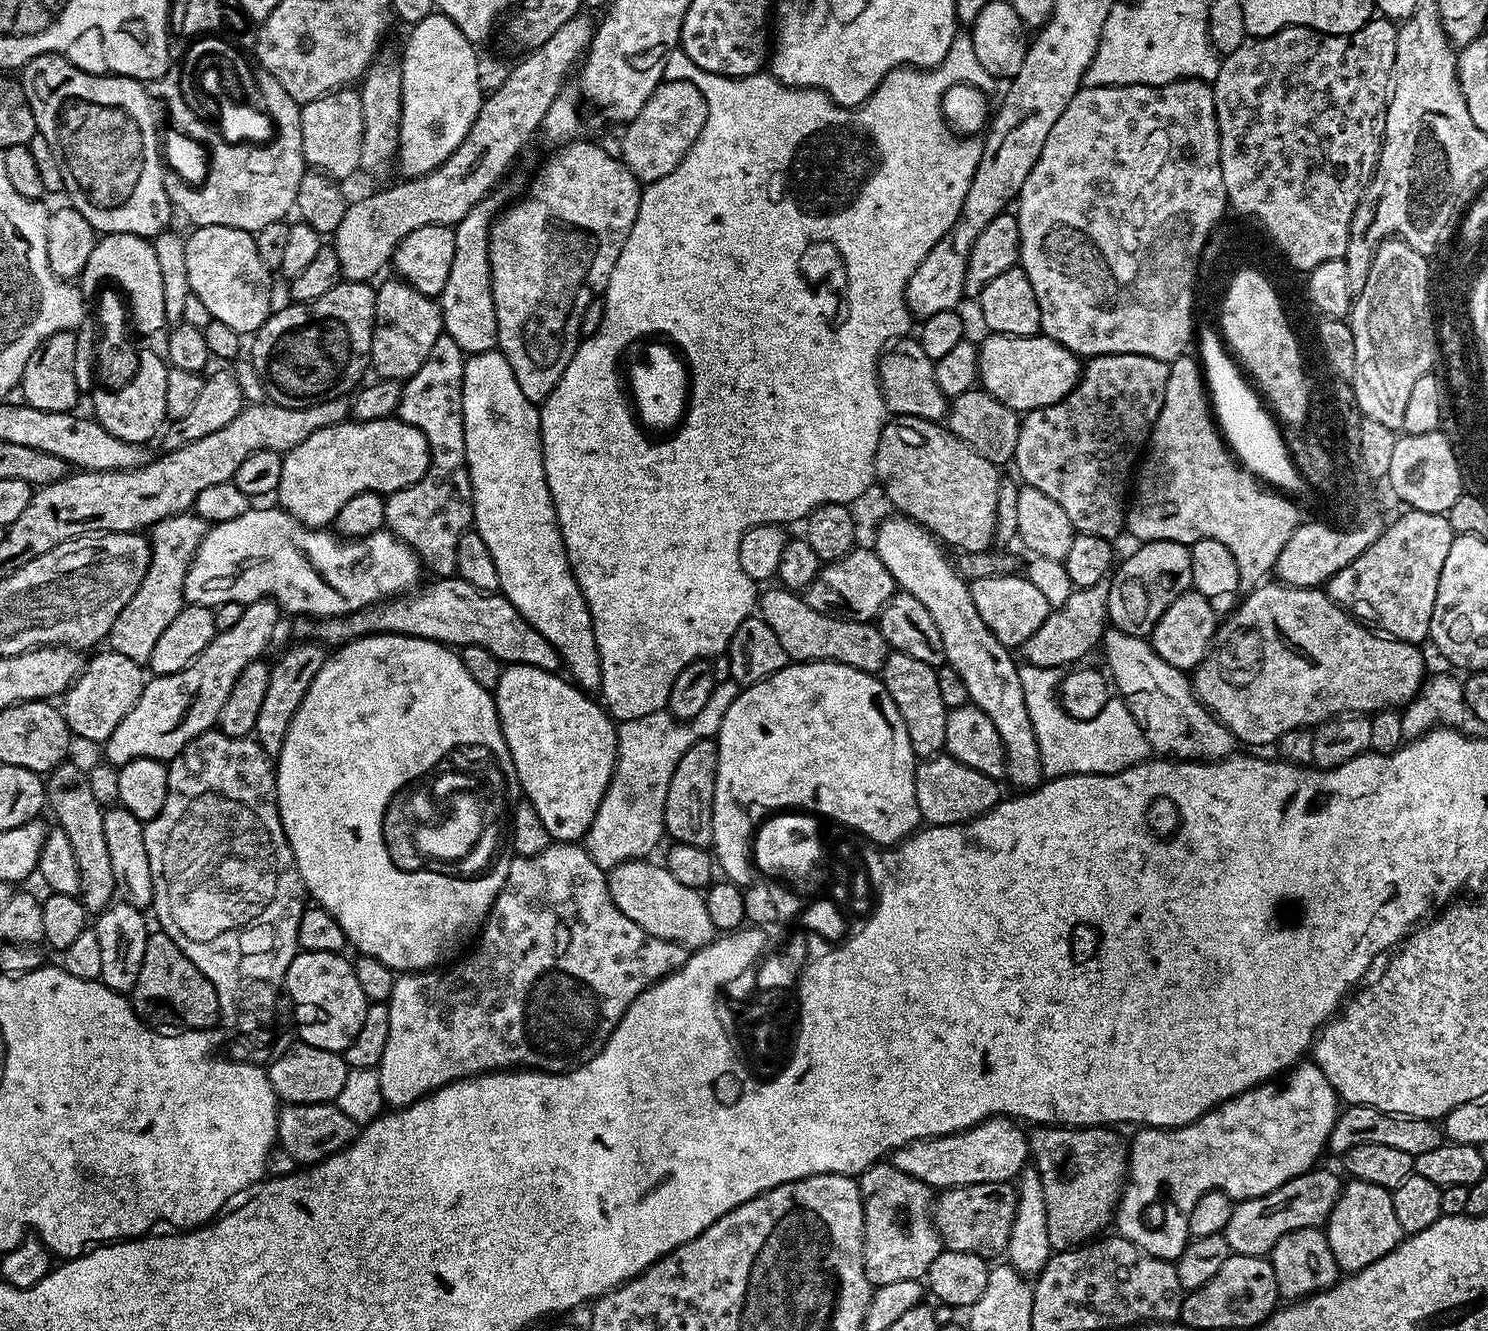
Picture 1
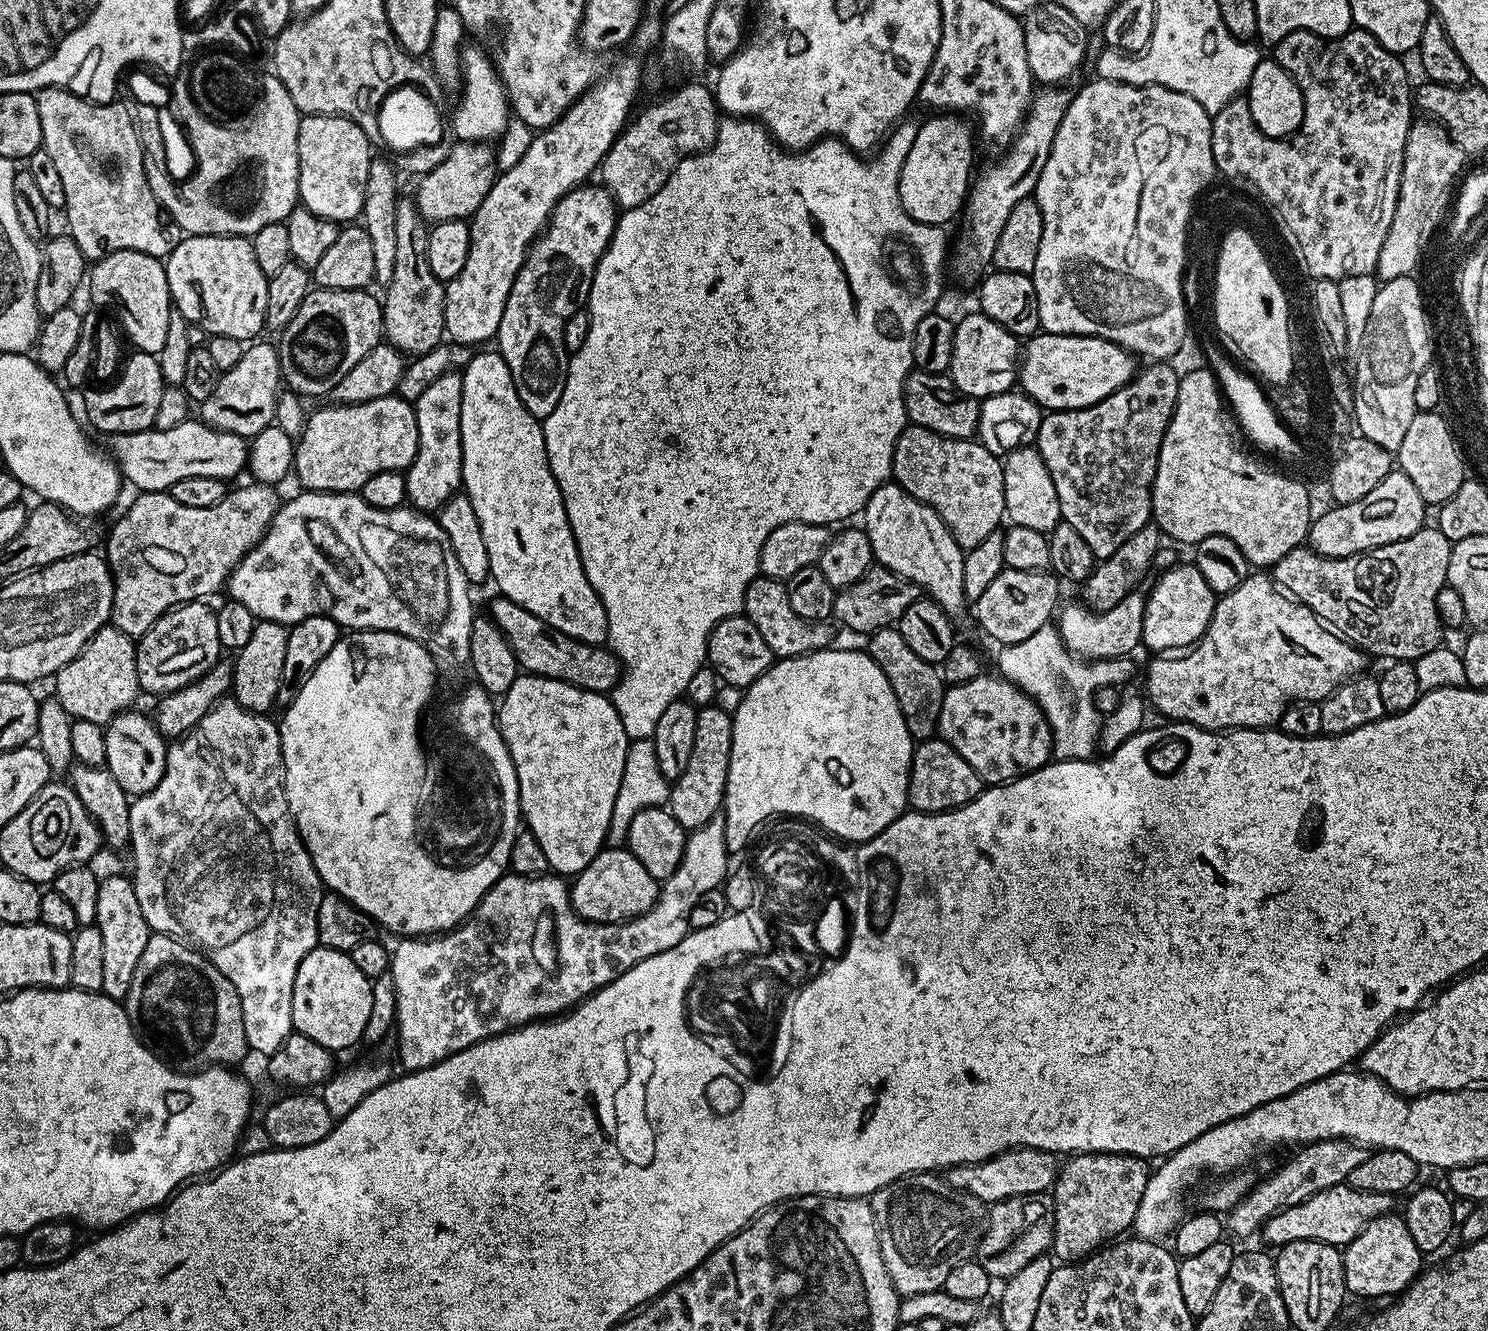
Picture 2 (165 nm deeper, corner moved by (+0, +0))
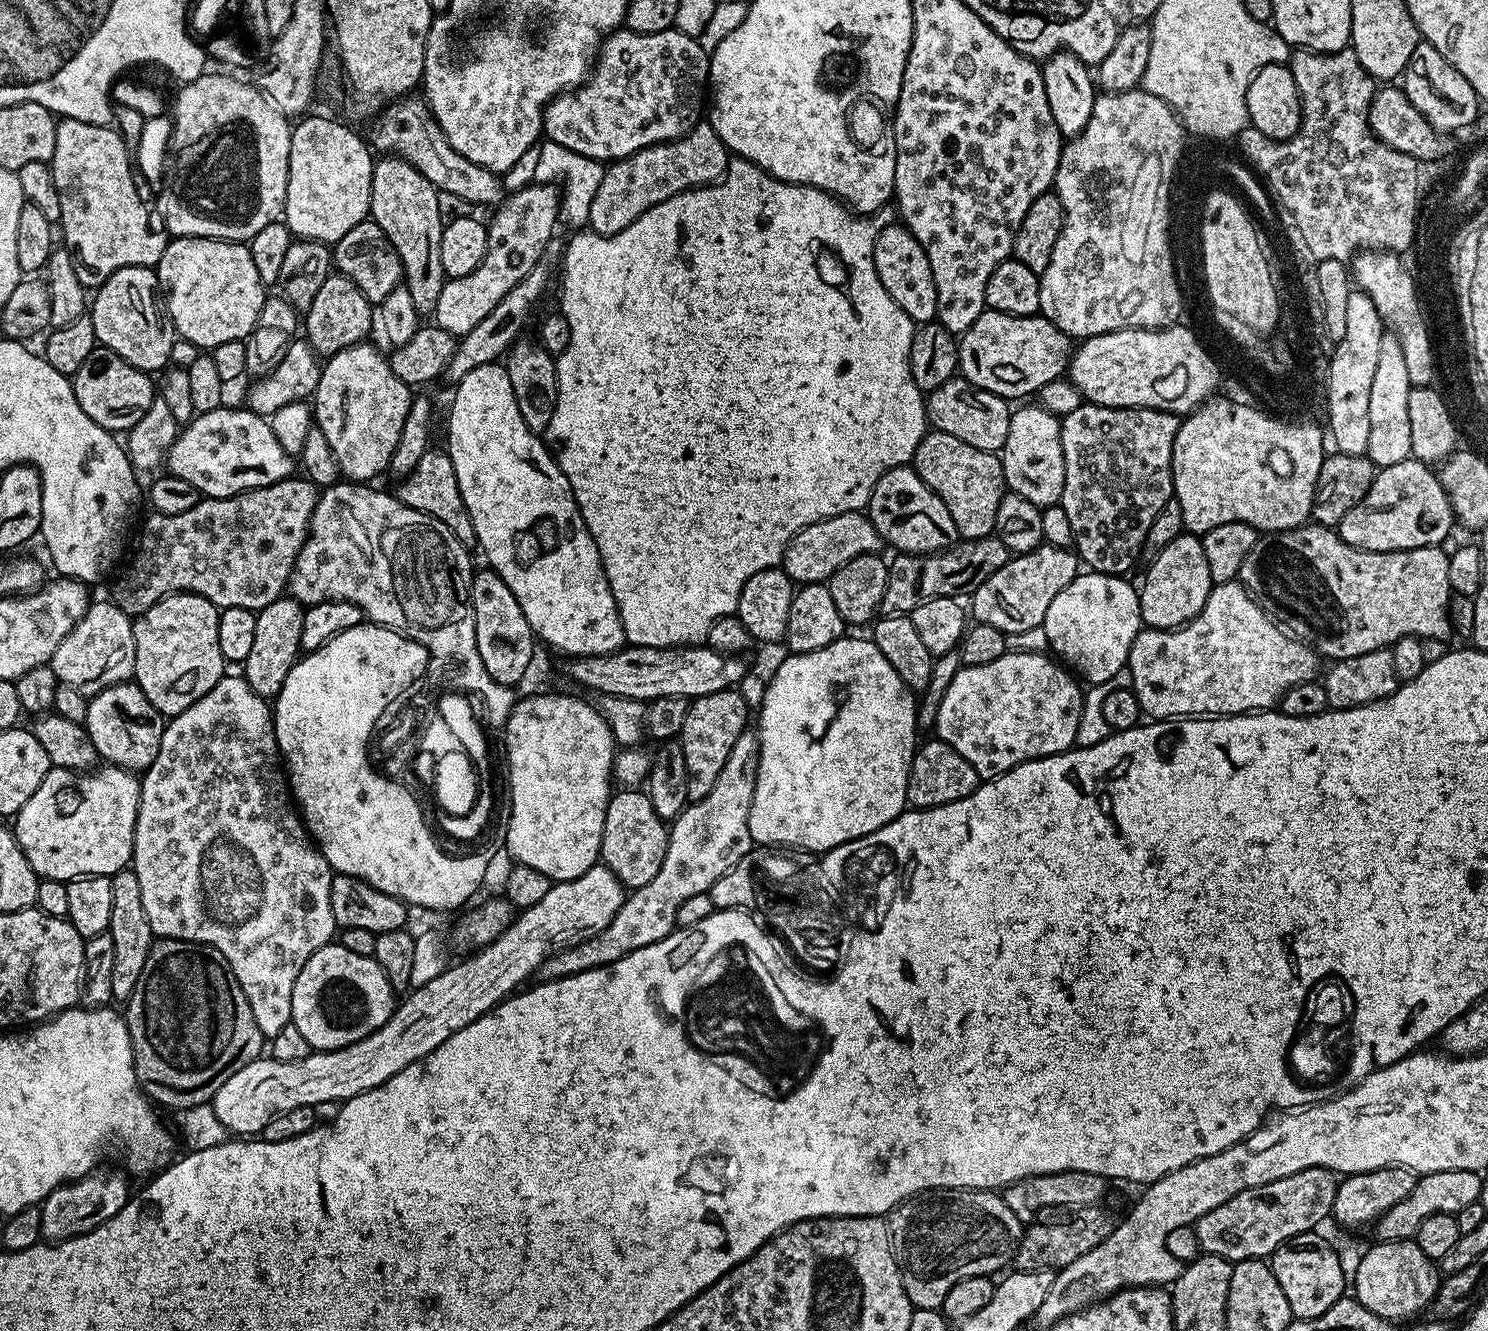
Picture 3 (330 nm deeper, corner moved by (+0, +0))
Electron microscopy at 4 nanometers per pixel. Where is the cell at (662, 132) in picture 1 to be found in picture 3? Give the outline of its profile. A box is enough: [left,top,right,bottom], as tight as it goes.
[587,122,730,236]

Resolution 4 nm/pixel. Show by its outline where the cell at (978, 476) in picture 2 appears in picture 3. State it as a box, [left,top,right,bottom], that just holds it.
[911,430,1006,540]

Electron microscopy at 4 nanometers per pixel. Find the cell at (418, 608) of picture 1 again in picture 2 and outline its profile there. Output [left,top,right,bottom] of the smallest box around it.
[490,595,622,694]

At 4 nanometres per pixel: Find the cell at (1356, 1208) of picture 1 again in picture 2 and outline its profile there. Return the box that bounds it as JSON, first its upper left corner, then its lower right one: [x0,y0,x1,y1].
[1343,1214,1422,1298]

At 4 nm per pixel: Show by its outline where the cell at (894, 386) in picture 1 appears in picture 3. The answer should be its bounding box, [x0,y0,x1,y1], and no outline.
[926,378,1010,453]

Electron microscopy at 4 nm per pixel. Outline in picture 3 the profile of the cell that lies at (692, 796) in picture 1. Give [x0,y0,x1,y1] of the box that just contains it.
[678,688,749,801]

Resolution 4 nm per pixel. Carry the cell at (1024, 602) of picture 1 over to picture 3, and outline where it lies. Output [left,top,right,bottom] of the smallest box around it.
[970,544,1082,633]

